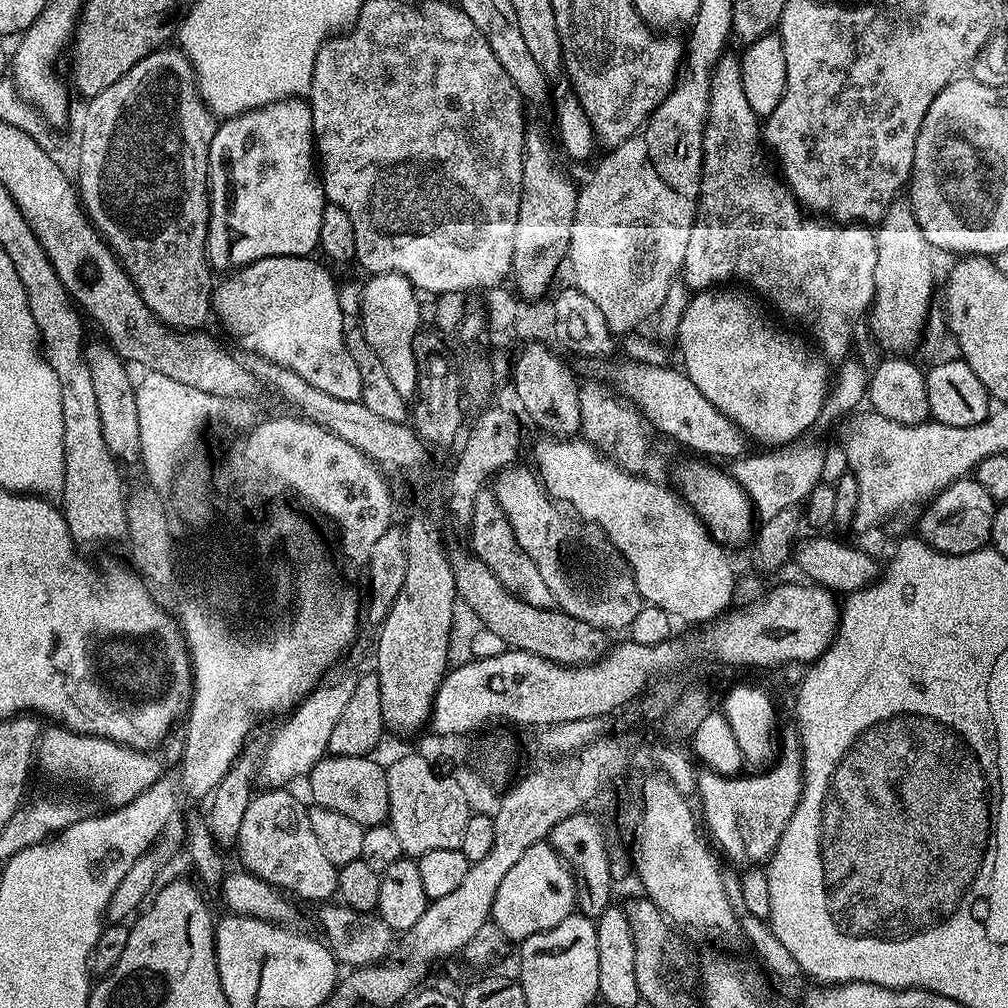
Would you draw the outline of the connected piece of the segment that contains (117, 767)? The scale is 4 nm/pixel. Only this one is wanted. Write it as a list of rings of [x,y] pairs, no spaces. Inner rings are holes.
[[[63,726],[50,727],[41,731],[40,742],[36,745],[34,760],[38,768],[52,776],[76,774],[104,783],[104,796],[109,805],[128,804],[165,775],[166,767],[151,751],[137,752],[135,748],[115,744],[101,736],[82,736]]]

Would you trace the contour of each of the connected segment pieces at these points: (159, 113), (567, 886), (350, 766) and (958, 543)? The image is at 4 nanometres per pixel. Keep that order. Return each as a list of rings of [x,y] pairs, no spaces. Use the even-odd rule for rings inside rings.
[[[165,46],[156,49],[146,58],[142,58],[142,62],[138,62],[134,66],[130,66],[130,70],[126,70],[126,74],[122,74],[122,78],[118,78],[118,82],[114,82],[112,86],[103,90],[100,94],[89,99],[87,101],[88,109],[84,112],[84,125],[80,128],[80,180],[78,176],[78,195],[82,201],[82,205],[85,213],[90,214],[90,219],[93,224],[96,225],[101,236],[108,241],[108,247],[116,253],[121,264],[124,265],[125,272],[132,277],[133,284],[136,285],[138,291],[140,291],[140,297],[142,302],[146,302],[146,306],[149,308],[155,316],[164,324],[168,324],[172,328],[177,330],[200,330],[205,327],[204,324],[210,320],[210,301],[212,298],[212,289],[214,287],[214,269],[208,262],[208,219],[210,218],[210,206],[208,205],[208,155],[210,154],[210,142],[214,142],[214,134],[218,127],[217,117],[212,115],[211,110],[204,104],[204,99],[200,97],[200,91],[196,89],[196,74],[192,70],[192,63],[188,61],[188,57],[180,51],[176,46]]]
[[[547,842],[530,846],[522,858],[518,858],[518,866],[510,869],[510,874],[502,878],[502,886],[498,886],[498,894],[494,894],[491,923],[506,934],[510,942],[522,942],[542,930],[550,930],[550,926],[558,926],[562,918],[573,915],[576,907],[576,885],[567,864]]]
[[[328,754],[317,762],[306,777],[308,788],[312,791],[312,804],[317,808],[335,810],[338,814],[346,814],[346,818],[354,818],[354,822],[373,828],[376,824],[385,823],[390,810],[390,794],[386,786],[388,777],[385,765],[379,764],[372,756],[333,756]]]
[[[975,478],[954,481],[950,487],[944,488],[931,497],[927,501],[926,507],[928,509],[920,516],[920,532],[918,532],[918,536],[919,539],[925,540],[934,550],[945,552],[951,556],[961,556],[962,554],[970,554],[979,548],[989,547],[998,501],[990,498],[990,494],[986,494],[986,490],[982,490],[982,486],[978,486]]]

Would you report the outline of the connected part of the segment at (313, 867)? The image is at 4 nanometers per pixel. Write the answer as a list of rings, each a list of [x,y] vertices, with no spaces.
[[[284,788],[264,790],[266,792],[253,795],[248,801],[246,810],[242,814],[242,826],[238,830],[236,844],[240,848],[240,860],[245,869],[267,883],[275,886],[293,897],[301,896],[304,900],[316,900],[315,902],[328,902],[337,895],[336,874],[337,865],[326,858],[326,854],[314,834],[314,826],[310,826],[308,817],[309,809],[296,796],[291,796]]]

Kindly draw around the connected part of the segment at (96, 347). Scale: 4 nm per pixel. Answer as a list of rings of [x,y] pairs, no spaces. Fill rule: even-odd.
[[[103,339],[96,340],[84,349],[84,365],[90,370],[94,381],[94,394],[98,398],[98,415],[102,417],[102,434],[110,446],[110,454],[121,465],[141,463],[138,407],[135,398],[136,388],[130,384],[126,375],[125,360],[112,349],[112,345]]]

